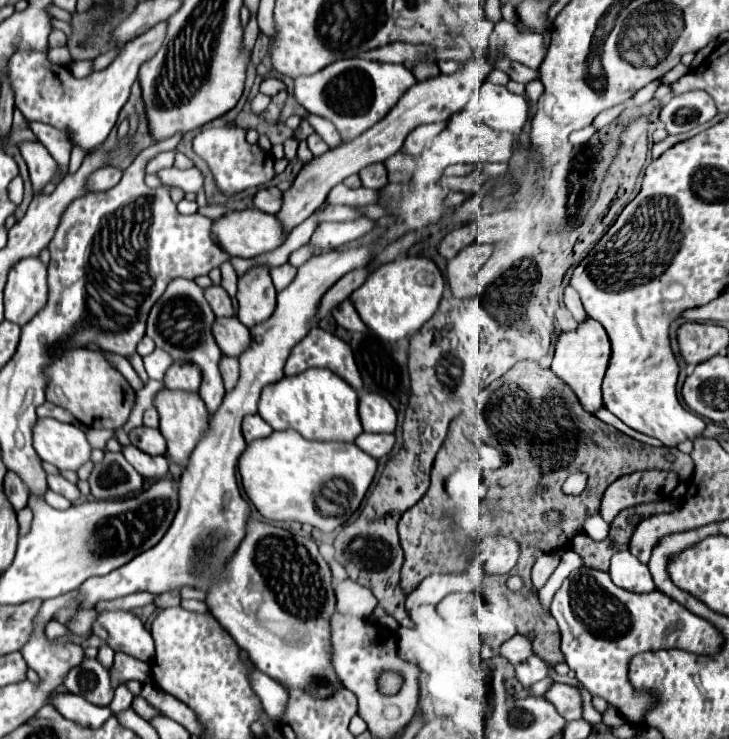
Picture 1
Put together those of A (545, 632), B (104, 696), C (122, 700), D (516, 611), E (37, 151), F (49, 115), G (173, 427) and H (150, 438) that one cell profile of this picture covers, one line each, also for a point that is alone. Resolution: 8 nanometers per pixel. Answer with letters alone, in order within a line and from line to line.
A D
B
C
E
F
G
H

